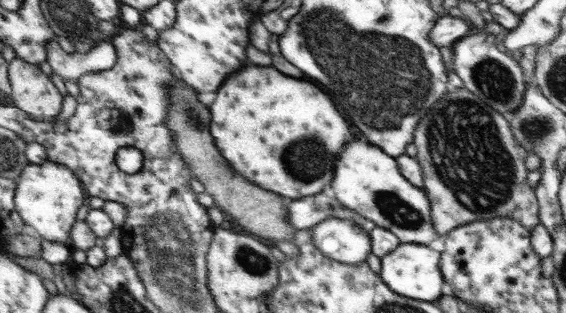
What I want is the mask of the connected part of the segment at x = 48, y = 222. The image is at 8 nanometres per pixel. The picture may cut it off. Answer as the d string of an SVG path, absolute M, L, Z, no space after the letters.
M47 159L42 164L29 164L18 180L16 206L27 224L31 225L44 240L71 243L77 215L88 204L89 192L78 173L68 165Z

